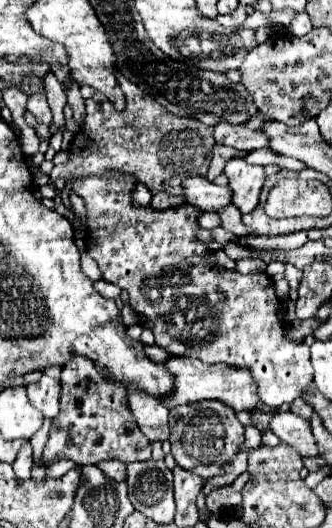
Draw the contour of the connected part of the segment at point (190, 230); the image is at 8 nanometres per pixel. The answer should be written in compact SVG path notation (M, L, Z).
M109 171L103 177L87 175L75 179L73 183L73 191L85 203L87 253L97 261L103 279L131 295L131 309L147 315L153 321L155 343L175 357L199 355L199 359L207 363L223 361L249 369L257 381L257 395L261 403L269 407L281 407L283 403L291 403L293 399L301 397L301 391L313 381L309 347L305 343L293 343L287 339L273 279L267 273L241 275L239 271L219 269L213 251L195 237L199 229L199 209L187 203L163 211L157 211L151 205L135 205L135 185L137 179L133 175L123 175L119 171Z

